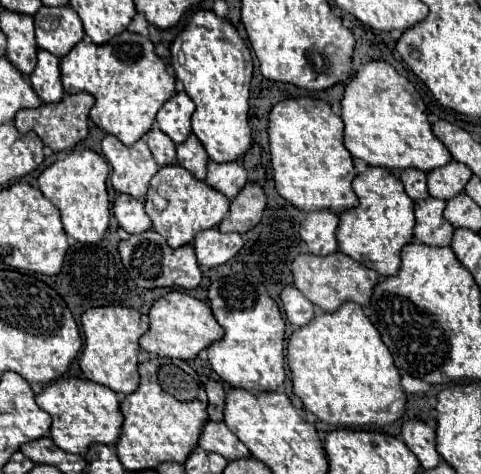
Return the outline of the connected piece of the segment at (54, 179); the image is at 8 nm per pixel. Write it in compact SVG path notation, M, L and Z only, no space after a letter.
M84 148L84 150L72 150L64 158L56 160L38 178L42 194L62 214L62 224L64 224L66 234L82 244L102 242L110 226L110 198L106 190L108 172L110 168L106 160L100 154Z

